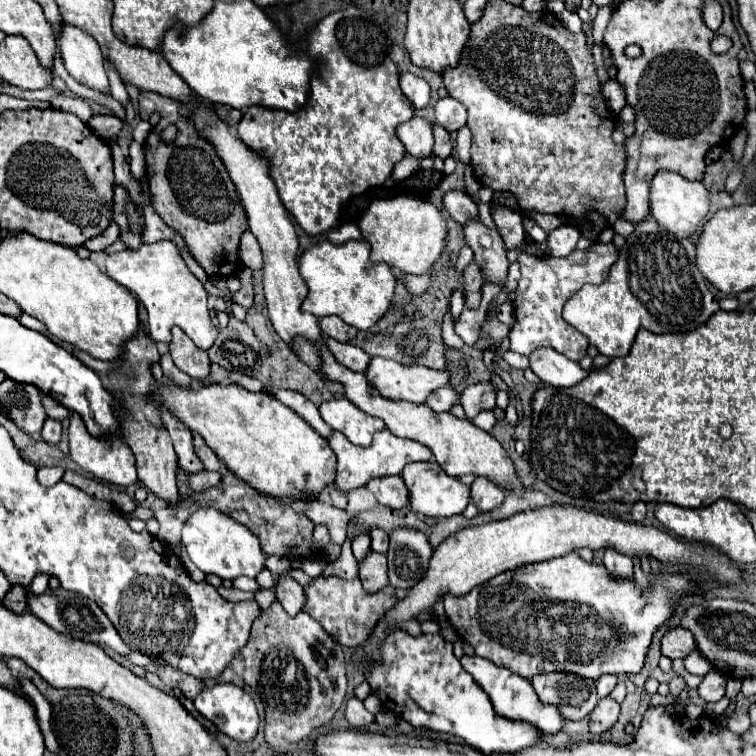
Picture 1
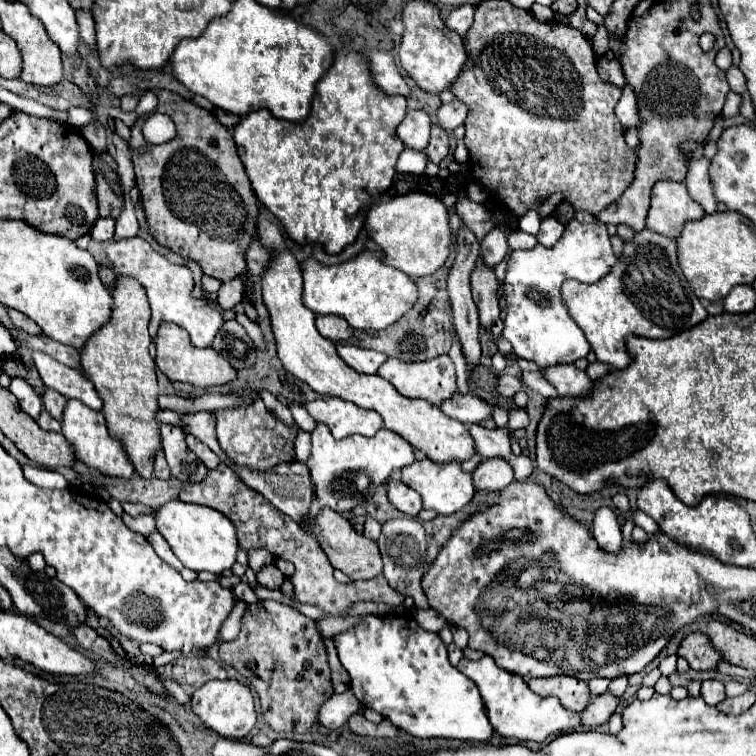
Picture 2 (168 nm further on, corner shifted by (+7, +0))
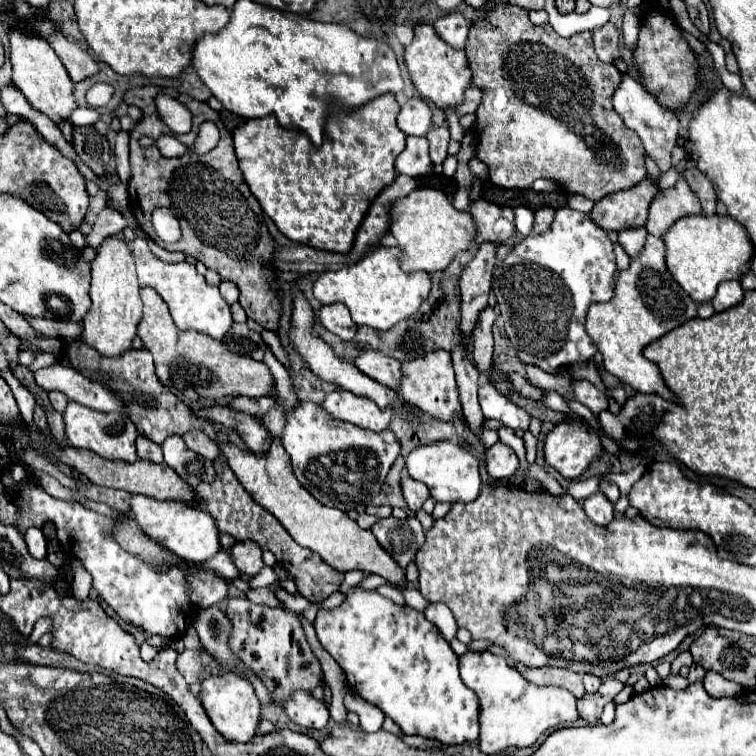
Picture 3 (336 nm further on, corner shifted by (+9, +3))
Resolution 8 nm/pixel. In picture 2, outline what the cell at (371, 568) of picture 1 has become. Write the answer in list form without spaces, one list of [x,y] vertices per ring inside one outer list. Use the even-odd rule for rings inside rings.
[[[321,510],[315,520],[311,522],[309,518],[305,518],[303,522],[299,522],[301,528],[315,536],[319,546],[323,548],[323,552],[327,554],[329,562],[333,568],[339,568],[341,572],[345,572],[351,580],[371,580],[373,576],[379,576],[381,570],[383,570],[383,560],[381,560],[381,554],[379,554],[379,548],[377,548],[377,542],[375,540],[369,540],[365,538],[363,534],[357,534],[351,526],[351,522],[347,518],[343,518],[341,514],[337,514],[335,510]]]

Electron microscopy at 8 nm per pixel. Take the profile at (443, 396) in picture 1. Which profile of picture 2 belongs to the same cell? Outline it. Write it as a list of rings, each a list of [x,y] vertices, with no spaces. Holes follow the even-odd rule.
[[[471,392],[465,396],[455,394],[451,400],[441,404],[441,410],[447,416],[451,416],[463,424],[477,424],[481,420],[491,418],[491,414],[493,414],[493,406]]]

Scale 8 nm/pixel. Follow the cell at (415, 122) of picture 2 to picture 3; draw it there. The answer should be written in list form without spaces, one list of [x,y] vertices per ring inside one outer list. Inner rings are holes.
[[[409,99],[397,115],[397,127],[405,135],[423,137],[431,127],[431,111],[423,99]]]

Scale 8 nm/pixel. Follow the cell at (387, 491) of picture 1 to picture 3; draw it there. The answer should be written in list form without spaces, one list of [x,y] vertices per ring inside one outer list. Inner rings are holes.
[[[409,475],[401,477],[401,491],[403,491],[407,507],[411,511],[419,511],[423,507],[425,499],[429,497],[427,487],[423,487],[423,483],[419,483],[419,481],[413,481]]]

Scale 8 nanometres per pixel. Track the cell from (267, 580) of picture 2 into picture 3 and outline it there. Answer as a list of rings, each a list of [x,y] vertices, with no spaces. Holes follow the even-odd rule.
[[[251,541],[237,543],[229,553],[233,555],[233,561],[235,561],[237,569],[245,577],[255,577],[265,567],[263,551],[261,551],[261,547],[257,547],[257,543],[251,543]]]

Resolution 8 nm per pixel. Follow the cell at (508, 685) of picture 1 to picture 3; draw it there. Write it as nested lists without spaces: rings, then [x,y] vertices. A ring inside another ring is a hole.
[[[469,651],[459,657],[459,669],[463,683],[467,683],[467,687],[471,687],[479,697],[479,747],[489,755],[507,747],[531,747],[545,731],[571,725],[579,719],[577,699],[569,691],[563,691],[561,687],[535,687],[533,683],[527,683],[527,679],[523,679],[523,675],[499,655],[489,651]]]

